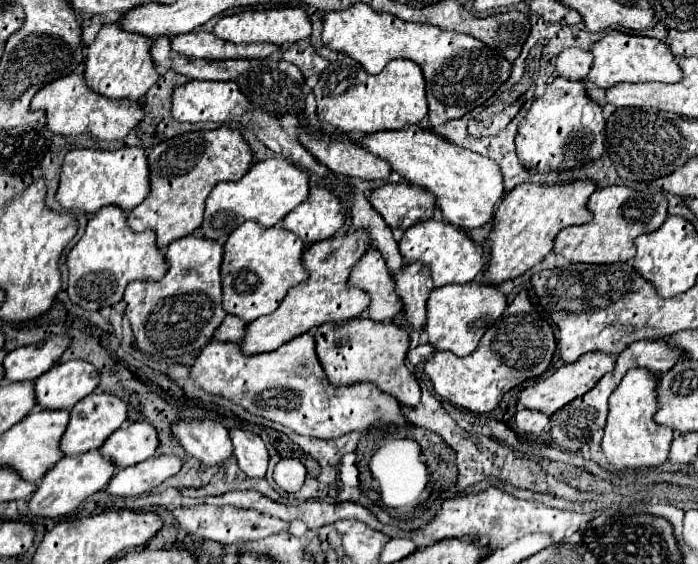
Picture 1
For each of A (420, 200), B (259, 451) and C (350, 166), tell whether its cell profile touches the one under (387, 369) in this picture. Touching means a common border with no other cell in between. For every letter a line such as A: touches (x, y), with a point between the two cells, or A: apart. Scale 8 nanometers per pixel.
A: apart
B: apart
C: apart

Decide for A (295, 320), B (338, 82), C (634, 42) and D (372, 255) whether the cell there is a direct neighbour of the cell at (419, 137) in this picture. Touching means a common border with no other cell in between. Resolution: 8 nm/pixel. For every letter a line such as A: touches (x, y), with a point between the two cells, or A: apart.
A: apart
B: touches (373, 132)
C: apart
D: apart

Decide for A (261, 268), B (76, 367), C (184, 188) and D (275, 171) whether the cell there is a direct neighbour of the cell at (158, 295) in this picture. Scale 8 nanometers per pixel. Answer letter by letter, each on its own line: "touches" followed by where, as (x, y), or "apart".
A: touches (221, 282)
B: apart
C: touches (180, 237)
D: touches (209, 239)

